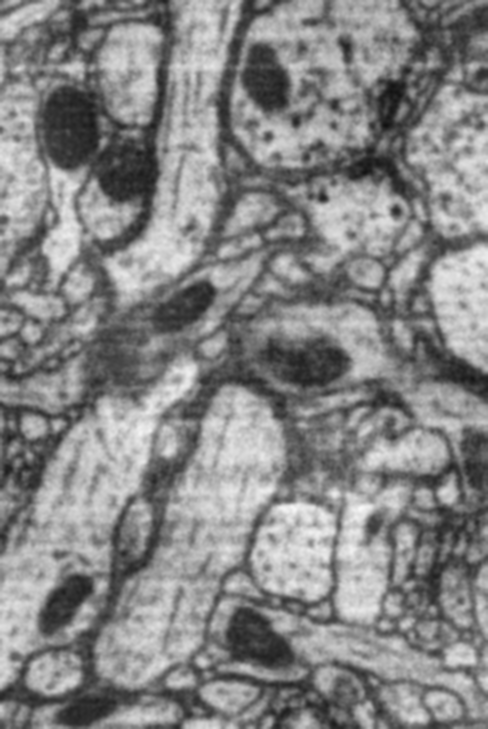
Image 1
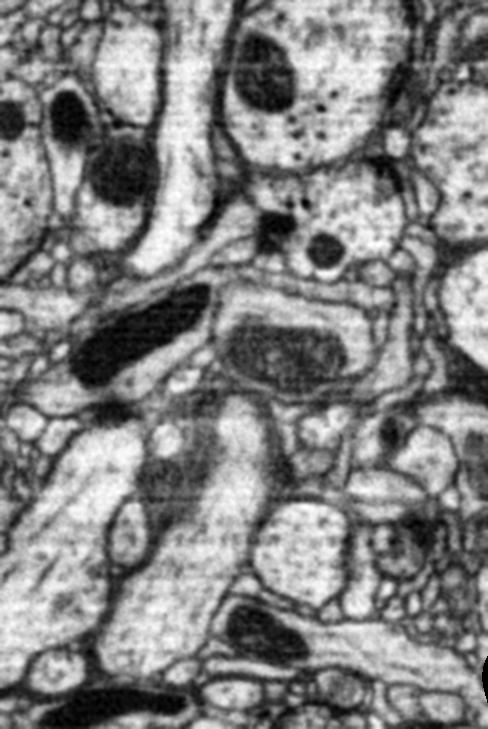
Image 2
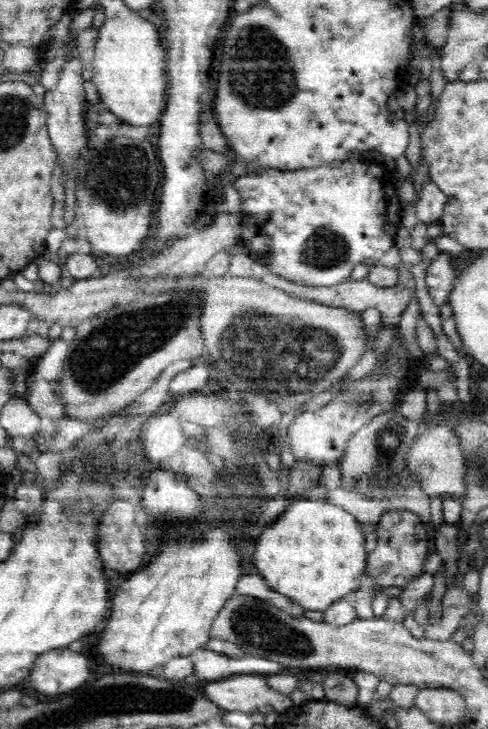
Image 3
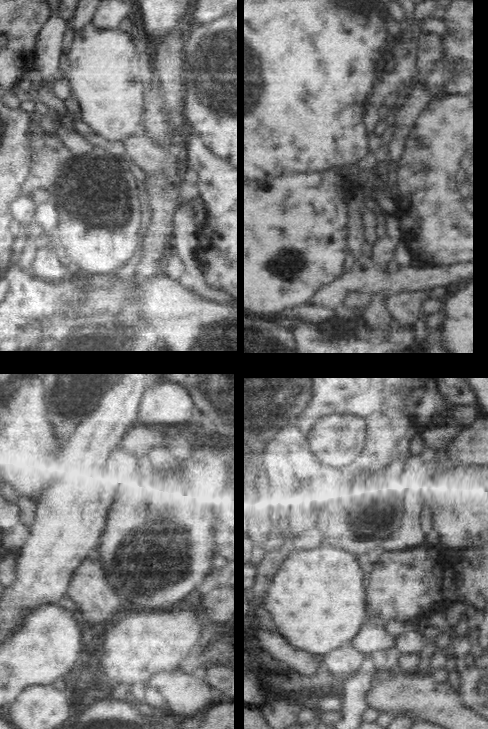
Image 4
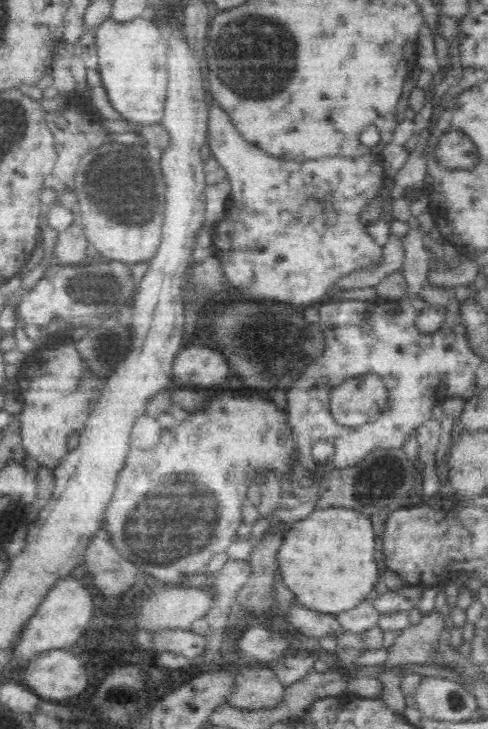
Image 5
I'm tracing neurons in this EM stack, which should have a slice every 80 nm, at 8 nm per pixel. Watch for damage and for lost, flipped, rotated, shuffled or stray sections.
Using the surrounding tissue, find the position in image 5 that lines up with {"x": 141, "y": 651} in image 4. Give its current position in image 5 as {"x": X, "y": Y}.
{"x": 159, "y": 615}

